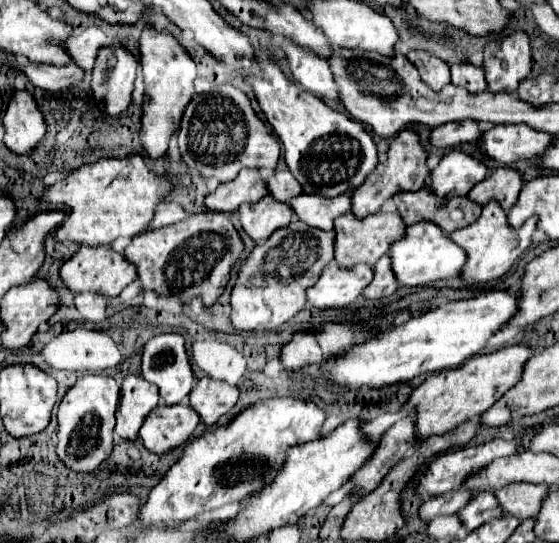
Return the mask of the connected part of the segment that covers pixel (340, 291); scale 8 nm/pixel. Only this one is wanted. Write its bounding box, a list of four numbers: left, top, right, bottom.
[307,264,373,308]

